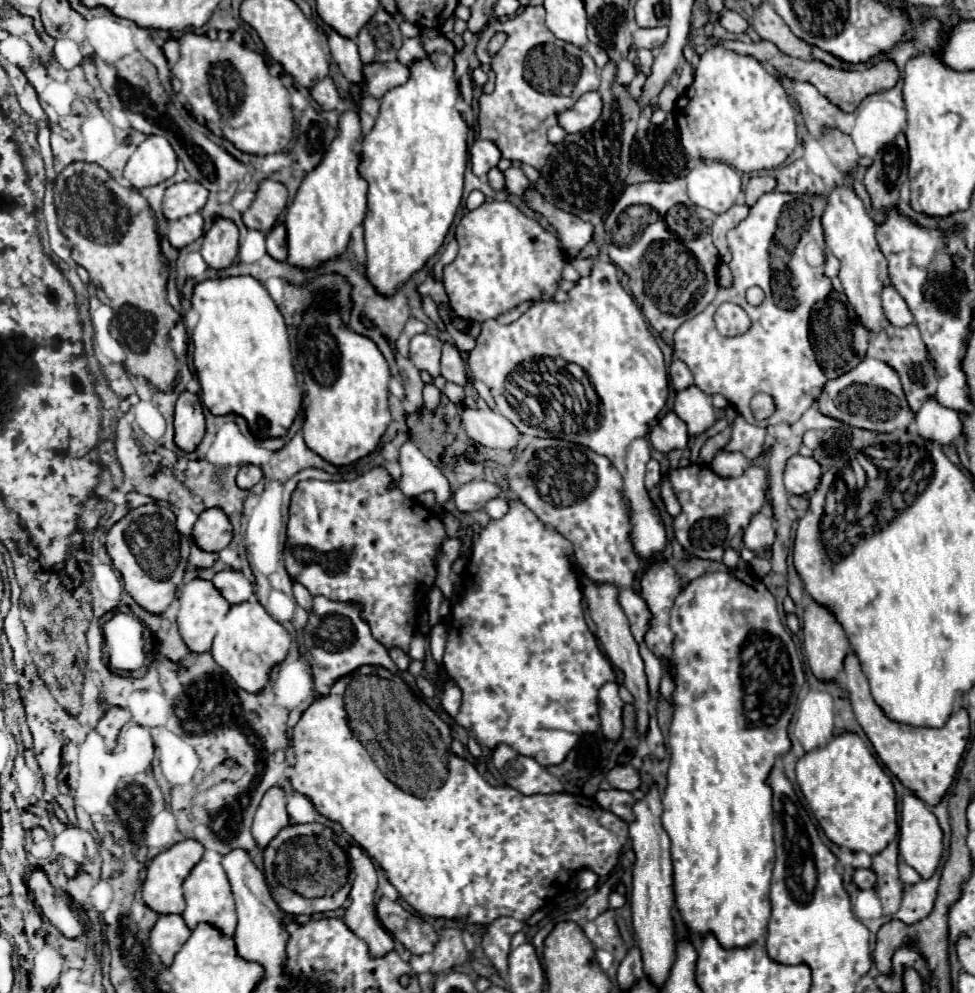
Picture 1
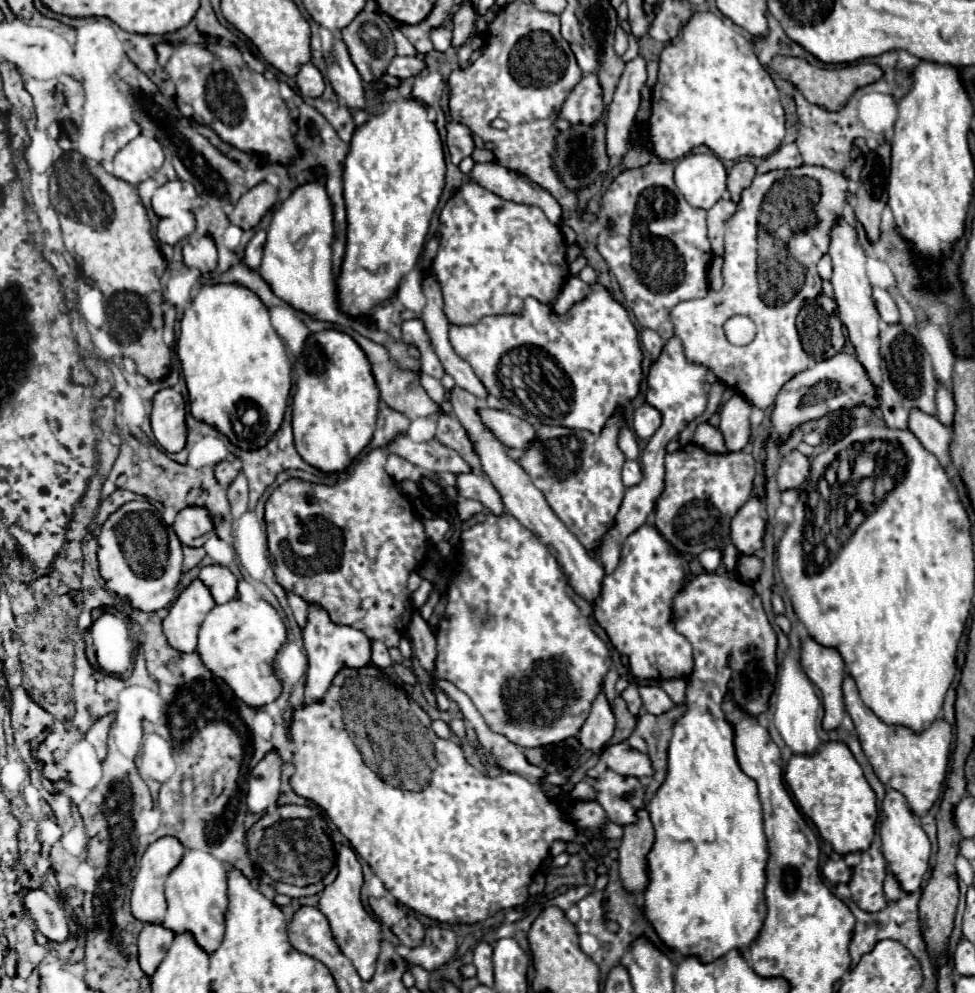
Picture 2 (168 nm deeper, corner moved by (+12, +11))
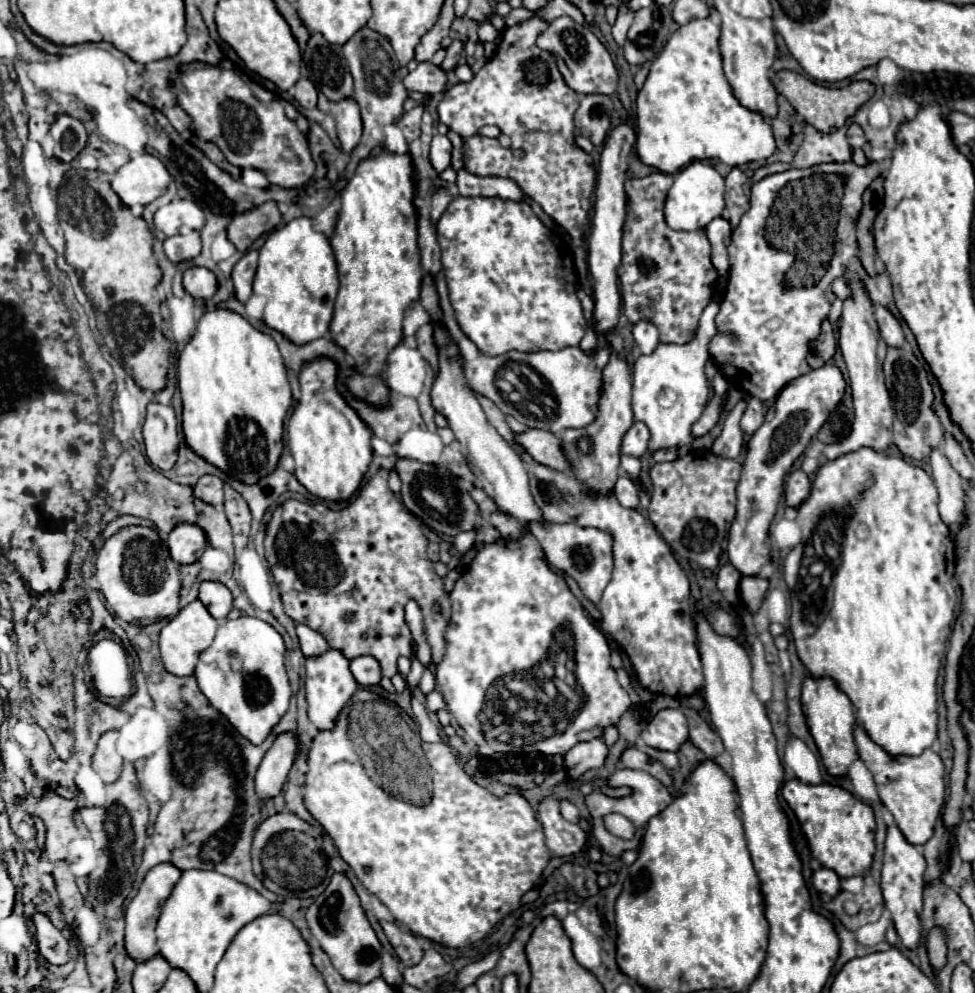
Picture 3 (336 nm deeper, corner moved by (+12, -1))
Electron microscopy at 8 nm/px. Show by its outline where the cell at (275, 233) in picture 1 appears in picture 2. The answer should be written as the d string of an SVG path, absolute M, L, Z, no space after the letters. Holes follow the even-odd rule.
M256 231L256 235L254 235L254 237L250 239L250 243L246 245L244 263L246 263L250 269L258 269L258 267L260 267L264 243L266 243L266 231Z

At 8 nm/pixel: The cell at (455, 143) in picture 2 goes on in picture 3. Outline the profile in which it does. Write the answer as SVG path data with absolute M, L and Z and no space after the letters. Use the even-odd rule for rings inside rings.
M434 135L430 143L430 163L436 173L450 167L450 149L452 149L452 143L448 141L446 135Z

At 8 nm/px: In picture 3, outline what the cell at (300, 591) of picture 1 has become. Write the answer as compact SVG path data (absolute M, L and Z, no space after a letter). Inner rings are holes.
M296 625L296 633L300 639L300 647L302 647L304 657L320 657L330 649L326 639L318 631L310 629L308 625Z

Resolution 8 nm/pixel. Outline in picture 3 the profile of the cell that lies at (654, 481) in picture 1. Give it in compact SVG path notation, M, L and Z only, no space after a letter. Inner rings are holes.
M626 475L618 477L618 481L614 485L614 495L622 507L628 507L628 509L638 507L638 487Z

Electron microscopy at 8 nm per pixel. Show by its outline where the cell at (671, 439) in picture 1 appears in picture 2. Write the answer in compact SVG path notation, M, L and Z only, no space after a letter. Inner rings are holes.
M644 403L642 407L638 407L634 411L632 427L640 439L650 439L658 431L660 425L662 425L662 413L658 409L654 409L652 405Z

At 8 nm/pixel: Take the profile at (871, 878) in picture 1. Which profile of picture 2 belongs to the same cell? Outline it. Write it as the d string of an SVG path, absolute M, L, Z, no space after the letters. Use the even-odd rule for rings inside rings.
M842 857L830 859L830 861L824 865L822 873L824 873L824 877L826 877L828 881L832 881L832 883L848 883L850 877L852 877L852 869L844 863Z

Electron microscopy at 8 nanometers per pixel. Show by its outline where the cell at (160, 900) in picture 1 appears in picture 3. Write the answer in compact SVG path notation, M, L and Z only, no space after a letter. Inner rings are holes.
M160 863L156 867L152 867L146 877L144 877L144 883L140 885L136 897L130 901L130 905L126 907L126 935L124 935L124 945L126 945L126 953L130 959L134 959L136 963L144 963L152 957L156 957L158 953L158 947L156 947L156 921L160 917L160 911L162 911L162 905L166 903L166 899L170 897L174 885L178 883L180 879L180 871L174 867L174 865L166 865L166 863Z

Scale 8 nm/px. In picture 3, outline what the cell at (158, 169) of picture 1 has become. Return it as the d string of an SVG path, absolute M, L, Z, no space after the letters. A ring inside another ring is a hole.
M144 153L120 167L110 183L126 207L148 205L166 193L170 173L158 157Z

